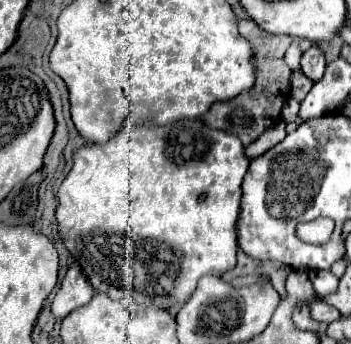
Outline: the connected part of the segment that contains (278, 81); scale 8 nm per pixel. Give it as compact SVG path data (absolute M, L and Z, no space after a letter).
M239 19L239 31L245 39L249 39L251 47L253 47L253 55L255 55L255 69L257 69L257 79L255 85L249 91L243 91L241 95L237 95L237 99L229 99L225 103L213 103L213 107L201 117L209 127L215 129L223 129L227 133L237 133L237 137L243 141L243 145L253 143L267 127L271 127L273 123L277 123L281 117L281 109L285 105L285 101L289 99L289 77L291 77L291 69L287 67L287 63L283 61L283 55L291 43L291 37L287 35L269 35L267 31L261 31L253 19Z

